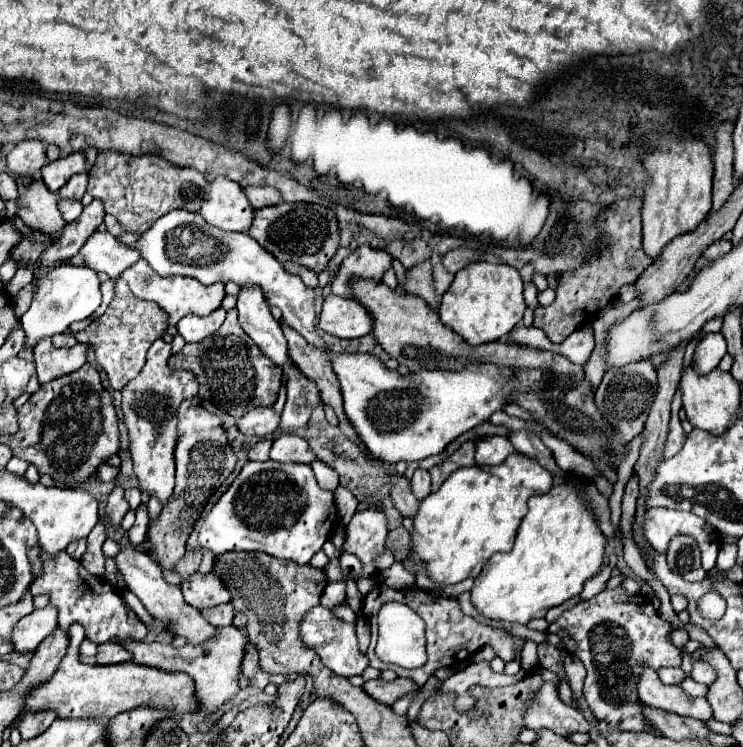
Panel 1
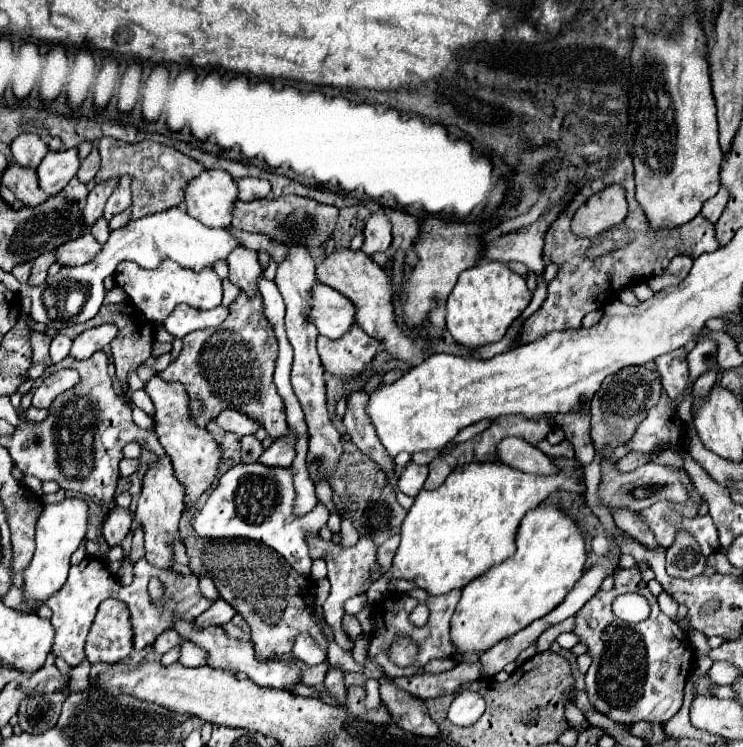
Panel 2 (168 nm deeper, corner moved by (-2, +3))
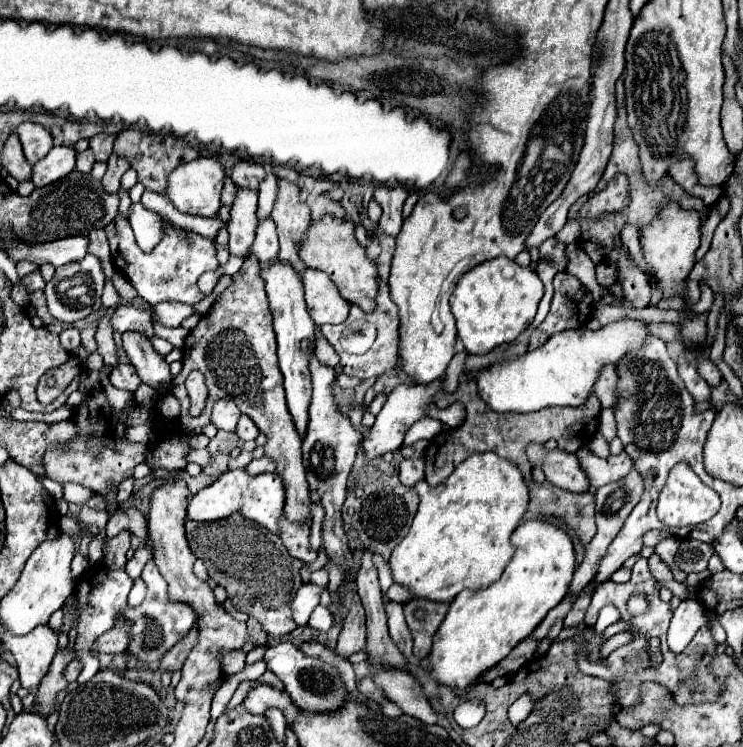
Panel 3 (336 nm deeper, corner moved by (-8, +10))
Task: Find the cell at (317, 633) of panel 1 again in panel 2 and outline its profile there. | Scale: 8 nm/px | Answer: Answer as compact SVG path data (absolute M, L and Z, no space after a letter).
M308 536L308 545L310 548L310 556L312 560L321 558L323 554L326 554L326 564L328 564L328 578L330 578L330 584L332 584L332 590L330 590L330 596L326 598L324 606L322 606L322 614L324 614L324 620L326 624L330 626L332 630L332 636L334 636L334 642L344 648L344 650L352 650L352 640L346 636L344 628L342 628L342 616L344 616L344 602L352 596L358 596L362 592L366 592L372 584L372 572L378 570L378 560L376 560L376 544L372 542L370 536L360 536L360 540L350 546L350 548L344 548L336 542L324 542L320 536Z

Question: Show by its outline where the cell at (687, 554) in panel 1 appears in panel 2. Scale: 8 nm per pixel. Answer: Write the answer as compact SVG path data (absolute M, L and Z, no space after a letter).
M678 530L674 544L668 548L666 556L666 572L674 578L694 578L704 574L706 556L696 544L696 538L690 532Z

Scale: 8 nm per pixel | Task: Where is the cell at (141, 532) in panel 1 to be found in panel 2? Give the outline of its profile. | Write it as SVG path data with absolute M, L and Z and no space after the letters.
M136 528L134 530L134 542L132 542L132 552L130 552L130 560L136 562L138 558L144 556L144 530Z

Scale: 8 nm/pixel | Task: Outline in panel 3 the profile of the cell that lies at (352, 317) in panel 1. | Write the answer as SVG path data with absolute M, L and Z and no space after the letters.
M304 269L302 283L308 313L316 325L346 321L350 303L342 299L336 285L330 281L330 277L326 277L326 273L316 269Z

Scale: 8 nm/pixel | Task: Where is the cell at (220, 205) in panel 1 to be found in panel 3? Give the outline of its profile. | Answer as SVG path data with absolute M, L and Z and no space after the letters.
M198 157L196 161L182 163L178 165L170 177L168 177L168 187L164 197L170 199L170 203L180 211L180 213L190 213L190 215L202 215L202 217L214 217L216 211L220 209L220 191L224 185L224 169L216 159L210 157Z

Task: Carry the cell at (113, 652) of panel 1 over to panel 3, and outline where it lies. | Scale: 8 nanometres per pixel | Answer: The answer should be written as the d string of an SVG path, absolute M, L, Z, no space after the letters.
M126 621L116 623L116 627L94 641L94 651L98 653L124 653L128 647L130 625Z

